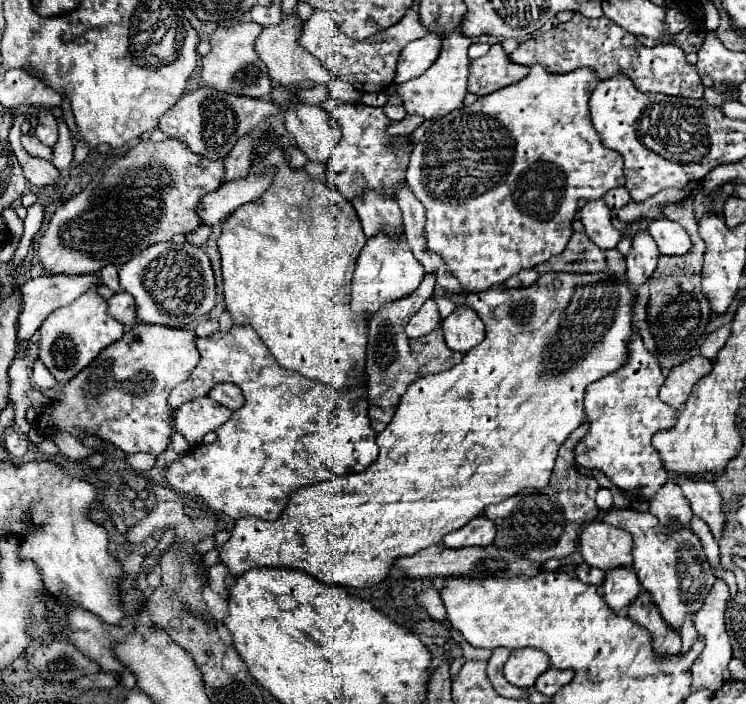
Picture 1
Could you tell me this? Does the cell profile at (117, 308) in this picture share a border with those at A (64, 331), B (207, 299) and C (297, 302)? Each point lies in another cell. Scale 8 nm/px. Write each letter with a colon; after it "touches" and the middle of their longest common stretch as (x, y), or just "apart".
A: touches (114, 318)
B: touches (132, 304)
C: apart

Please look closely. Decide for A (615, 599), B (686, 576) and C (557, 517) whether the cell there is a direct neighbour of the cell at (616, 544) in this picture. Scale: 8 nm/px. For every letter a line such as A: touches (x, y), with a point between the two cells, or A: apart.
A: touches (619, 567)
B: touches (628, 534)
C: touches (581, 532)

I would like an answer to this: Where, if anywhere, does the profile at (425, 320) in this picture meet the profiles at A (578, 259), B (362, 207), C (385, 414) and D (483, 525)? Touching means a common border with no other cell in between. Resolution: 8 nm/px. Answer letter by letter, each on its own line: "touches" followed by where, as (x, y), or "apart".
A: apart
B: apart
C: touches (413, 315)
D: apart

